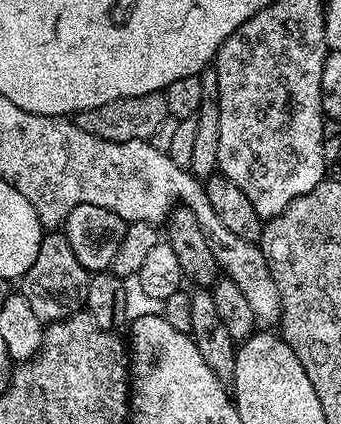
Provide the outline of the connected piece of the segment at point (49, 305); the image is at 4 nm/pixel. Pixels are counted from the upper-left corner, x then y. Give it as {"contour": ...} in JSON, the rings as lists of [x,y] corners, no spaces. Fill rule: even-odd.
{"contour":[[[53,229],[42,234],[39,253],[35,253],[31,269],[27,269],[27,273],[21,276],[19,291],[28,298],[35,317],[39,317],[42,324],[48,325],[58,323],[68,315],[76,315],[84,308],[90,278],[90,272],[79,265],[64,230]]]}

